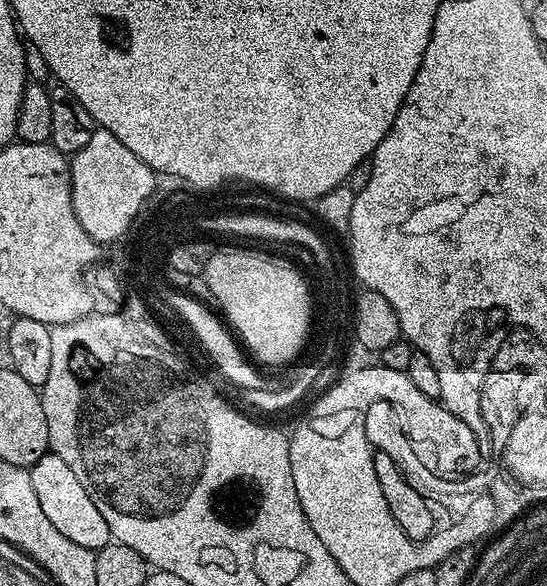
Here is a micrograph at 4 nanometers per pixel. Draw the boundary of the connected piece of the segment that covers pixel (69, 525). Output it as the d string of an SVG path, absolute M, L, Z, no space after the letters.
M51 452L43 454L30 467L30 473L34 496L38 496L38 504L42 504L42 513L50 520L50 524L54 524L54 528L58 528L58 532L62 532L62 536L74 540L74 544L82 544L82 548L95 551L113 541L106 520L102 520L102 512L98 512L94 500L90 500L90 492L82 488L78 476L74 476L74 471L68 467L66 460L62 460L62 456Z

